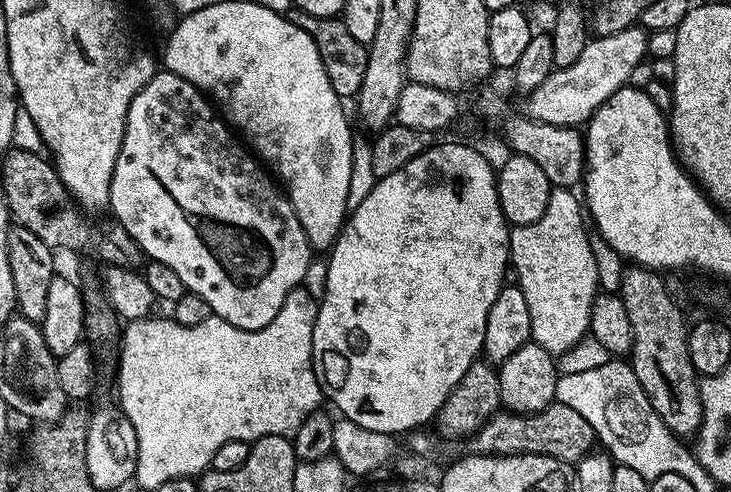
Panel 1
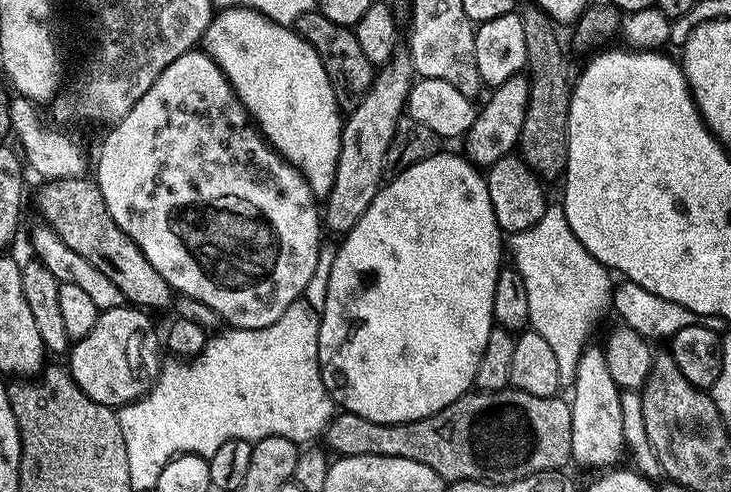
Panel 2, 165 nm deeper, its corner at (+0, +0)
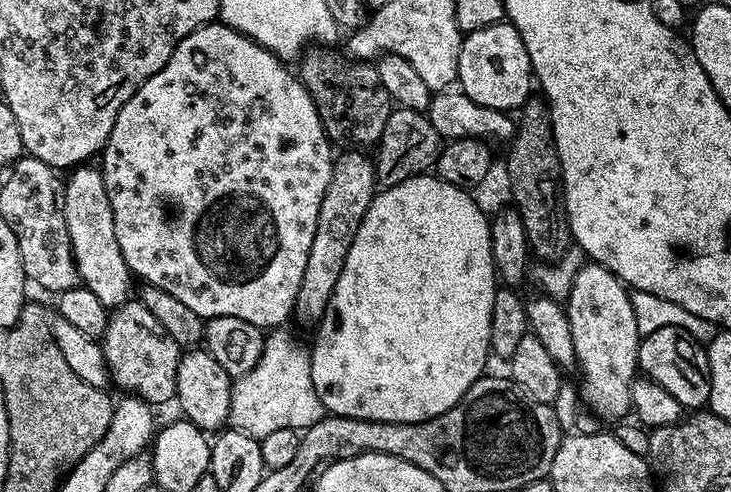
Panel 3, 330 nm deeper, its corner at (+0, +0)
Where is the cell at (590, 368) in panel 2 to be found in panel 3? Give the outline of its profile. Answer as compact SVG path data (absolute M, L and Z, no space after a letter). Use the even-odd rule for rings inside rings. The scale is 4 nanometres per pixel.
M585 263L574 278L572 290L566 299L566 311L570 322L570 334L574 338L574 354L578 365L578 372L584 375L582 386L582 400L596 416L604 420L620 420L629 415L630 386L638 376L638 361L640 358L640 342L642 337L638 332L638 325L634 318L629 289L615 272L606 270L600 264Z

